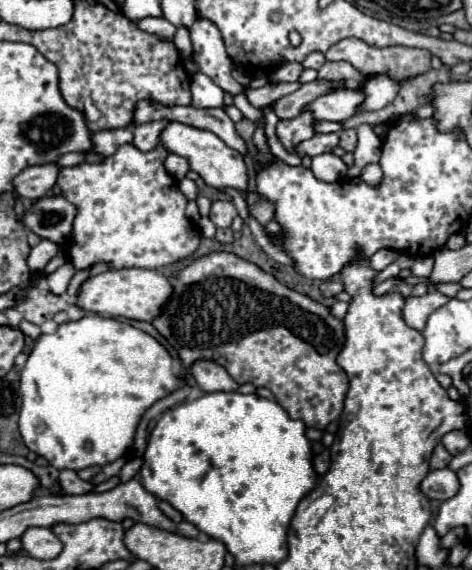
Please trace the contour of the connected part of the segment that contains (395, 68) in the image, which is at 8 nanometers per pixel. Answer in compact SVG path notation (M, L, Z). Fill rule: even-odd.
M343 38L337 44L333 44L327 52L325 52L327 60L345 60L349 64L353 64L359 72L363 72L365 76L375 76L375 74L387 74L393 80L407 80L419 74L427 72L427 66L431 62L431 54L427 50L421 48L407 48L407 46L387 46L387 48L377 48L377 46L369 46L367 42L359 40L359 38Z

